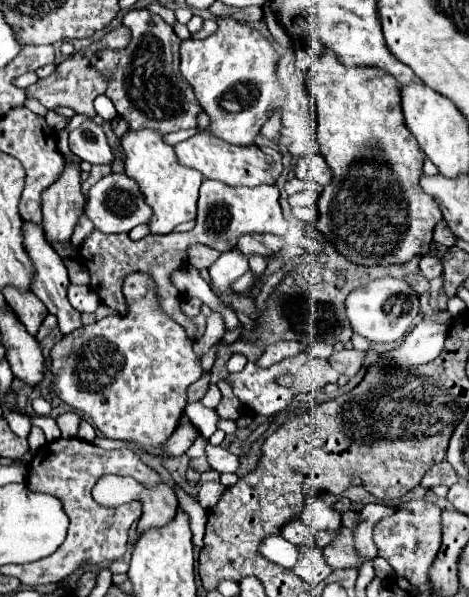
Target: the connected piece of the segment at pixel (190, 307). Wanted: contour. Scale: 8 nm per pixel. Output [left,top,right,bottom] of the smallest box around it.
[180,298,202,318]

